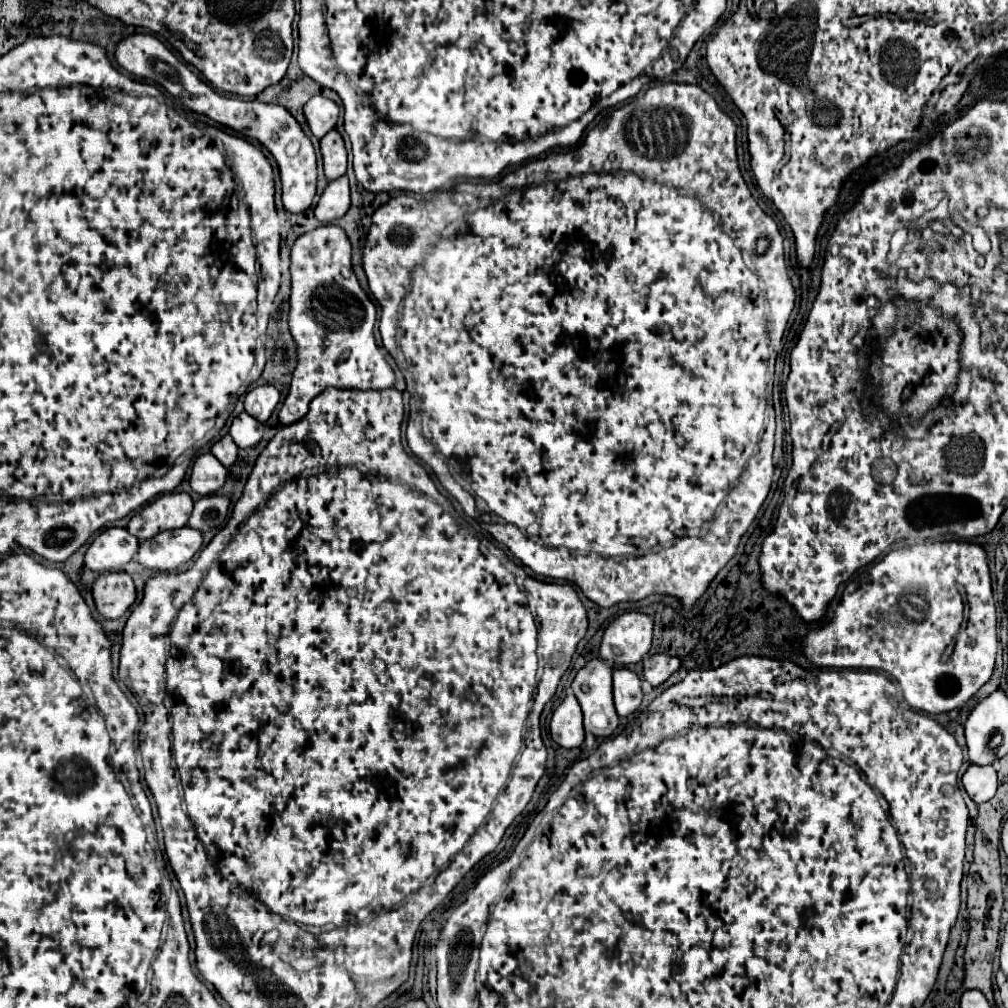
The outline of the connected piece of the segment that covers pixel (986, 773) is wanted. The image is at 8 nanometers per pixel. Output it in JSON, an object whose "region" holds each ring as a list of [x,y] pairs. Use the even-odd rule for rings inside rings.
{"region":[[[969,765],[961,779],[969,797],[979,805],[989,801],[997,791],[997,773],[993,765]]]}

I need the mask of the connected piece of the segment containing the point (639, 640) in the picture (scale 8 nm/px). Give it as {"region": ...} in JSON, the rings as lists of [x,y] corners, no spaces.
{"region":[[[627,611],[615,617],[603,633],[599,655],[617,665],[641,661],[653,639],[653,619],[647,613]]]}

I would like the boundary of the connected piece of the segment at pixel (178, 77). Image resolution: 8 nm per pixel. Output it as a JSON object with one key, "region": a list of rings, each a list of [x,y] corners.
{"region":[[[137,33],[127,39],[121,39],[115,45],[115,59],[131,75],[149,79],[165,87],[173,97],[179,97],[181,103],[191,111],[209,115],[213,121],[227,125],[239,131],[242,136],[256,140],[263,147],[267,147],[279,165],[285,209],[291,213],[303,213],[305,209],[311,207],[317,189],[317,155],[313,143],[285,107],[261,101],[241,101],[237,97],[219,95],[205,81],[201,81],[185,63],[181,63],[155,35],[149,33]]]}

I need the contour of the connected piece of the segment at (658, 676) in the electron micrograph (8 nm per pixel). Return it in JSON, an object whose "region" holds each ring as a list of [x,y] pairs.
{"region":[[[657,653],[651,655],[649,659],[645,659],[643,663],[643,671],[645,671],[645,679],[655,687],[661,685],[669,675],[673,675],[679,669],[679,659],[671,657],[667,653]]]}

